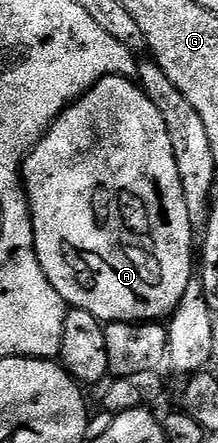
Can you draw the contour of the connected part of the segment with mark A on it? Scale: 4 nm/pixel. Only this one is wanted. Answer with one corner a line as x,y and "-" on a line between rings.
123,76
95,82
48,127
44,139
24,159
22,177
32,209
38,264
65,304
82,308
105,324
148,323
171,315
194,276
194,231
166,120
140,85

